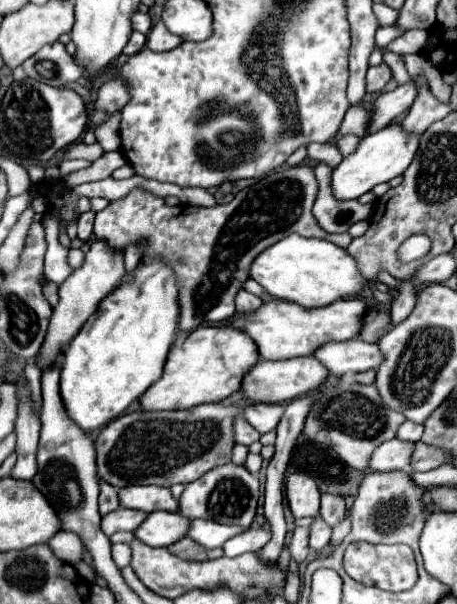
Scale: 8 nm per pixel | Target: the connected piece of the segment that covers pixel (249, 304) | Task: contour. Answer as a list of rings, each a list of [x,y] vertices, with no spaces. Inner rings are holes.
[[[241,289],[237,293],[237,297],[235,297],[235,305],[237,305],[239,313],[253,313],[263,305],[263,301],[257,295],[251,295],[245,289]]]

